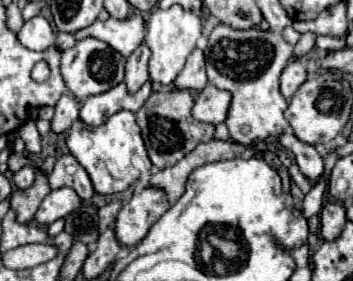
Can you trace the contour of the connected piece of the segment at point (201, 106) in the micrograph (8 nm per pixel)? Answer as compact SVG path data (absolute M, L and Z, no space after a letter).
M207 84L193 106L193 118L199 122L209 122L209 124L221 124L227 118L231 104L231 94L227 90L219 90L213 84Z

